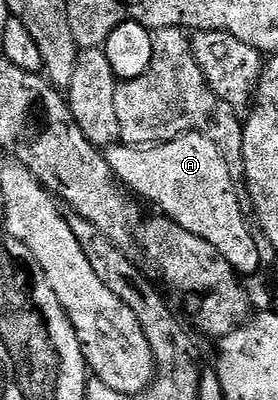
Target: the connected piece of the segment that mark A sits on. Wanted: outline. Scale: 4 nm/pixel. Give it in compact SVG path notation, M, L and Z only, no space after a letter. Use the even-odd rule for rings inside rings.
M182 134L156 146L115 144L105 151L105 156L115 178L127 191L133 192L143 203L159 206L162 209L159 211L180 224L180 228L188 228L188 232L208 240L208 244L228 260L235 274L254 274L261 268L259 239L242 215L238 190L230 175L231 163L215 142L203 134Z

